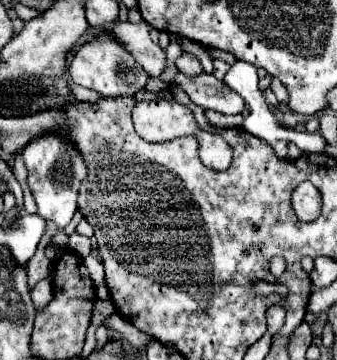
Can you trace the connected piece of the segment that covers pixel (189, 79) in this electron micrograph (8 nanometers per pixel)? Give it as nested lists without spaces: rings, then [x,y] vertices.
[[[177,71],[177,75],[171,79],[171,85],[181,87],[189,99],[203,109],[213,109],[219,113],[241,113],[245,107],[243,99],[211,73],[185,75]]]

